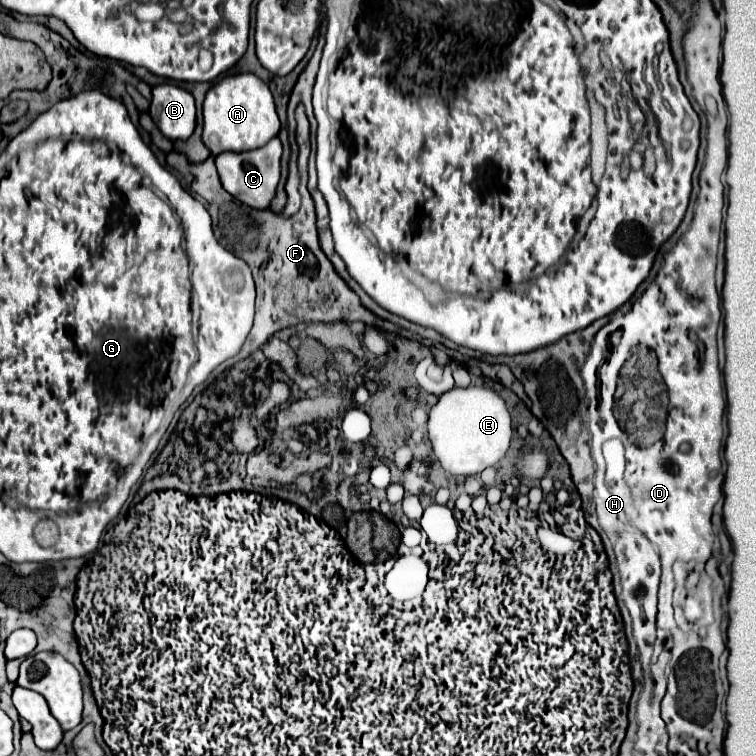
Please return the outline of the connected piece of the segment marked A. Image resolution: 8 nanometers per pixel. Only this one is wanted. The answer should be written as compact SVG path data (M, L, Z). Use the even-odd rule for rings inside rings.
M253 73L227 75L217 81L203 103L203 143L211 155L223 151L251 151L263 147L271 137L279 133L279 117L269 87Z

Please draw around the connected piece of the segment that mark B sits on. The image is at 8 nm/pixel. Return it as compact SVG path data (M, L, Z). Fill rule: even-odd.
M161 83L153 87L149 115L167 139L189 139L195 129L195 99L173 83Z

